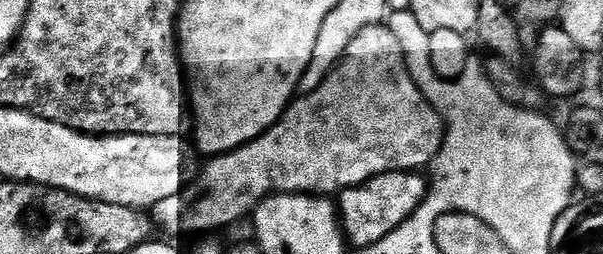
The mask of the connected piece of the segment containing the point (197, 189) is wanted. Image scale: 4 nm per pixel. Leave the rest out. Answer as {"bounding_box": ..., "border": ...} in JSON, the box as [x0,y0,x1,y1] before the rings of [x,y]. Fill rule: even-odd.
{"bounding_box":[151,25,444,237],"border":[[[386,25],[367,27],[350,41],[343,59],[318,89],[301,94],[289,103],[280,120],[258,138],[225,155],[211,156],[200,176],[197,174],[181,191],[174,193],[174,197],[165,197],[151,207],[152,222],[157,232],[165,231],[168,235],[200,237],[205,233],[216,233],[219,227],[228,227],[239,219],[247,220],[259,203],[272,195],[332,197],[348,187],[369,183],[375,175],[391,171],[419,172],[431,164],[442,144],[444,121],[441,112],[421,93],[420,86],[408,72],[398,37]]]}

